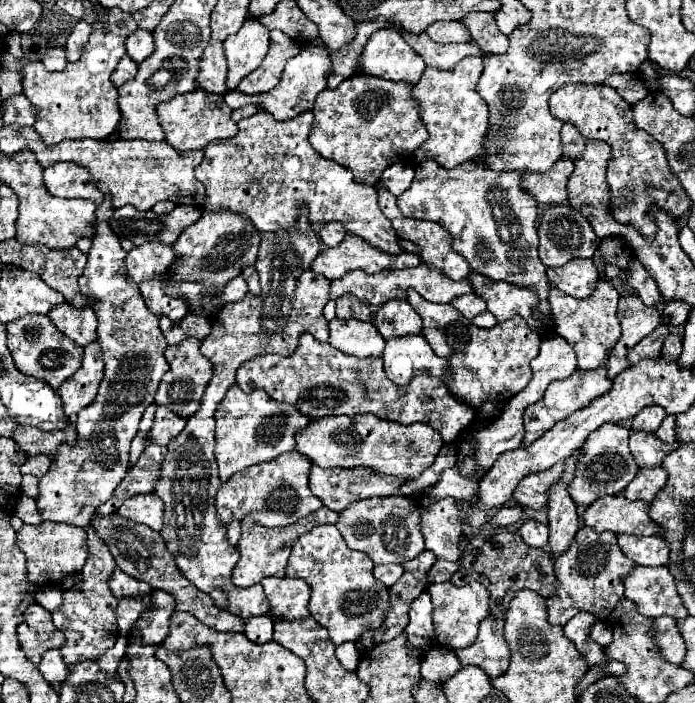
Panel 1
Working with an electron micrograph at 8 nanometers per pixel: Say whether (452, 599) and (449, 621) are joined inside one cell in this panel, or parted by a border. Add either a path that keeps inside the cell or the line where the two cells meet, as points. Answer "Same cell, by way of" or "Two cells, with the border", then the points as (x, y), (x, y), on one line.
Same cell, by way of (453, 609)

